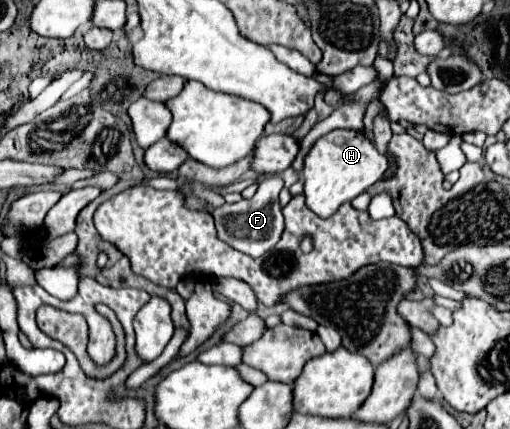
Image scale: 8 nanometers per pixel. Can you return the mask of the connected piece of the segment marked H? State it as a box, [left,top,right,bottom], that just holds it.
[303,129,387,217]

